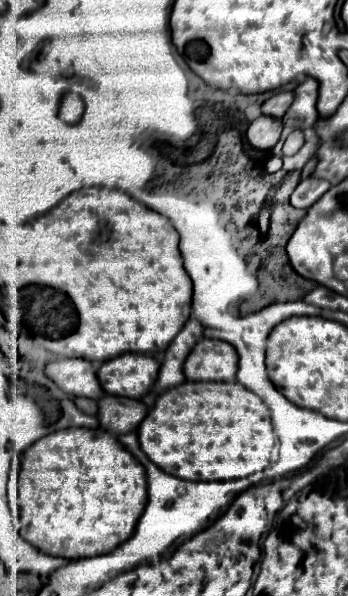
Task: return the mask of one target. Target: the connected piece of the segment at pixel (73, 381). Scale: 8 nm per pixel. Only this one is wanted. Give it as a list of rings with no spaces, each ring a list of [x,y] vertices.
[[[80,358],[56,360],[46,366],[46,374],[60,388],[64,388],[64,392],[72,396],[82,396],[82,392],[86,392],[86,396],[92,400],[100,400],[104,396],[96,370],[88,360],[80,360]]]

